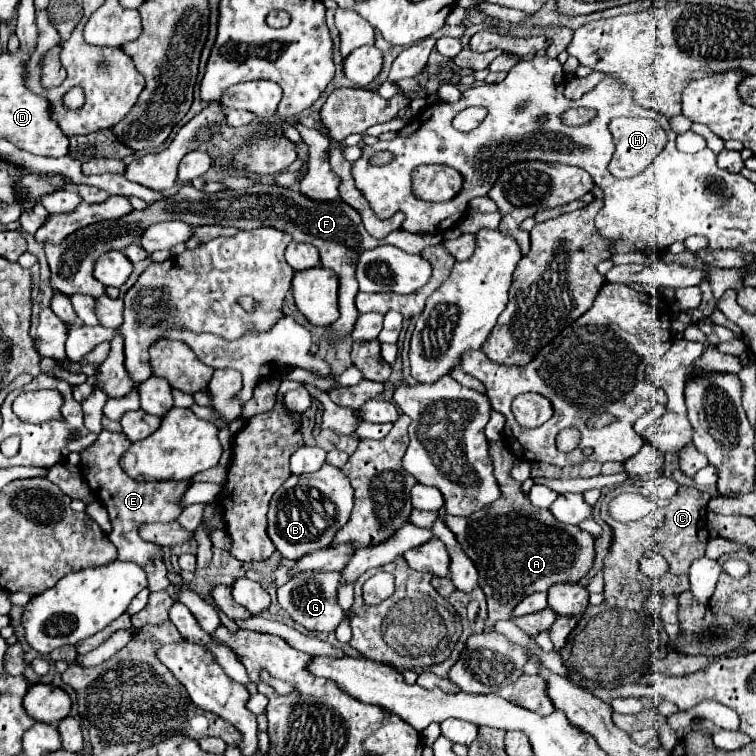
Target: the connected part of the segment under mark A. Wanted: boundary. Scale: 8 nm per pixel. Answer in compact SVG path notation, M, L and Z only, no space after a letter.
M505 441L489 443L489 457L501 497L469 517L443 515L445 525L455 533L459 545L479 569L479 583L489 605L485 631L489 631L495 621L509 619L513 607L527 595L541 589L547 591L555 583L577 583L591 569L595 557L593 537L587 531L575 525L563 525L553 519L547 509L531 505L521 483L513 481L509 475L517 457L509 451Z

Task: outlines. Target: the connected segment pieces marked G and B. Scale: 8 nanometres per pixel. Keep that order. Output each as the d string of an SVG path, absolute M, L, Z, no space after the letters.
M303 571L277 589L277 599L279 599L281 607L305 629L333 631L345 617L343 609L337 605L337 579L339 579L339 571L337 573L315 573L315 571L307 573L307 571Z
M323 465L309 475L291 475L271 497L267 513L267 535L275 549L291 561L297 561L305 553L325 549L333 535L345 525L353 509L353 489L349 479L331 465Z

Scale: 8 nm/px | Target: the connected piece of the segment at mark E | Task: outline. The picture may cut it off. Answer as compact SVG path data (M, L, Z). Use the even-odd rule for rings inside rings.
M101 431L95 443L91 443L87 449L83 449L79 469L83 473L85 483L89 489L97 495L97 499L105 505L109 511L113 531L109 533L109 539L113 539L113 545L119 551L119 561L131 561L145 569L147 581L149 581L149 591L159 591L167 589L171 583L167 579L167 569L161 559L161 547L153 545L149 541L143 541L137 535L139 523L155 523L155 521L175 521L181 513L179 507L179 497L185 493L189 481L163 481L163 483L145 483L145 481L135 481L129 475L125 475L119 467L119 457L123 451L131 445L131 441L123 433L111 433L111 431Z

